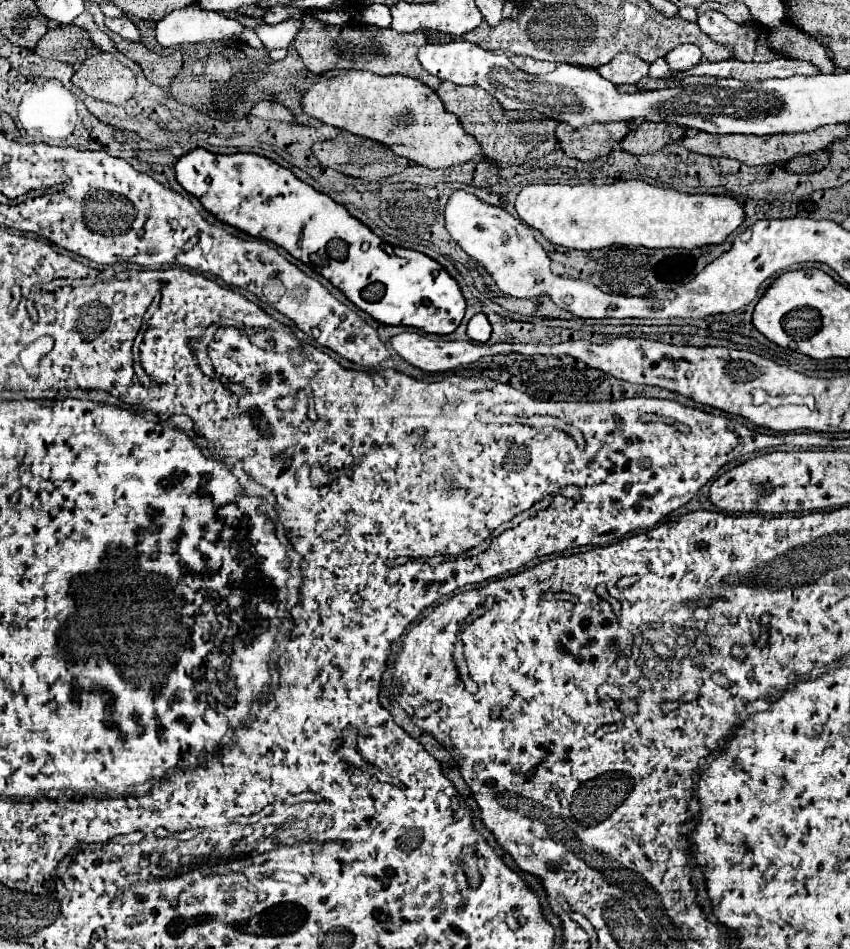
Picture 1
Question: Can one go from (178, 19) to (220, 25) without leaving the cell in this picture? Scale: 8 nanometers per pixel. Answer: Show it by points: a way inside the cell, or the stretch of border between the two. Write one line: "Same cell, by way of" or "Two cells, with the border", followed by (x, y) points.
Same cell, by way of (199, 26)

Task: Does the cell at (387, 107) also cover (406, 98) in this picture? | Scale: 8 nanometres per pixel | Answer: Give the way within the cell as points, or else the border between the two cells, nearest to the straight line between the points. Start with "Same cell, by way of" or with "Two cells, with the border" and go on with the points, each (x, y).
Same cell, by way of (397, 106)

